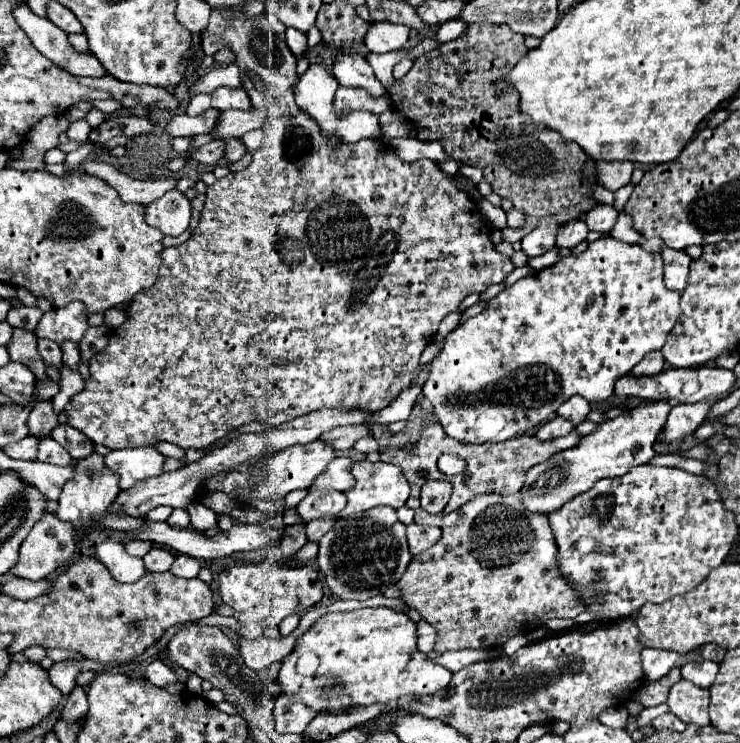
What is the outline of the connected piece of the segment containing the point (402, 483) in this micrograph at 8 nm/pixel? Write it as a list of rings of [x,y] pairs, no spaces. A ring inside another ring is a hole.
[[[362,460],[352,464],[352,476],[356,478],[356,484],[346,490],[348,506],[338,514],[340,518],[348,518],[374,506],[400,508],[408,500],[410,486],[398,466]]]

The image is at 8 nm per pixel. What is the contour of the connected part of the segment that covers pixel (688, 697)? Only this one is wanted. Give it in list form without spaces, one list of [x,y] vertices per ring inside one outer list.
[[[680,680],[670,688],[668,694],[668,708],[674,712],[682,722],[686,724],[698,724],[698,726],[708,726],[708,702],[710,694],[704,688],[694,686],[688,680]]]

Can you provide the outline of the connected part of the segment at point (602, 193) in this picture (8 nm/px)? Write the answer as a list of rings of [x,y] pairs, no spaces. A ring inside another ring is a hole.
[[[596,186],[596,190],[594,190],[594,200],[598,202],[598,204],[614,204],[614,192],[612,190],[606,190],[604,186]]]

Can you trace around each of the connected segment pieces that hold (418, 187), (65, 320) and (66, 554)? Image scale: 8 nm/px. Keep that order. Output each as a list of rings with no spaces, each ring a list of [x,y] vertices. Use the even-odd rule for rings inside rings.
[[[240,8],[212,10],[210,24],[202,32],[202,50],[210,56],[224,46],[234,50],[236,64],[240,66],[244,80],[244,90],[248,92],[252,106],[268,112],[268,122],[264,126],[266,140],[264,146],[252,154],[248,168],[230,172],[208,186],[198,228],[184,244],[176,248],[164,248],[160,252],[162,266],[158,280],[154,286],[136,294],[128,308],[128,320],[120,328],[112,330],[108,346],[90,360],[90,380],[86,382],[86,388],[64,408],[70,426],[84,432],[96,444],[104,444],[112,450],[128,446],[152,446],[160,440],[172,442],[180,448],[208,448],[242,424],[260,422],[278,426],[320,408],[360,408],[378,412],[390,406],[394,398],[402,390],[410,388],[422,374],[424,368],[420,364],[420,354],[434,340],[442,318],[458,310],[468,294],[484,292],[490,284],[502,282],[514,270],[512,260],[500,254],[490,242],[490,234],[476,208],[476,202],[472,202],[472,198],[458,188],[458,182],[444,174],[436,162],[402,162],[386,142],[376,142],[372,138],[346,144],[338,142],[338,138],[322,136],[318,122],[304,114],[304,110],[300,110],[294,102],[294,86],[298,82],[296,56],[288,48],[284,36],[262,30],[254,18],[236,14],[242,14]]]
[[[74,302],[62,308],[48,310],[40,318],[34,334],[36,338],[48,338],[56,344],[62,344],[66,340],[80,344],[88,328],[90,324],[88,324],[88,312],[84,302]]]
[[[44,514],[36,522],[36,526],[30,530],[26,542],[20,546],[20,560],[12,568],[12,574],[20,576],[20,578],[28,578],[28,580],[46,578],[52,572],[56,572],[58,568],[62,568],[66,562],[70,562],[70,558],[74,556],[74,550],[76,550],[74,526],[70,522],[58,520],[56,514]]]

